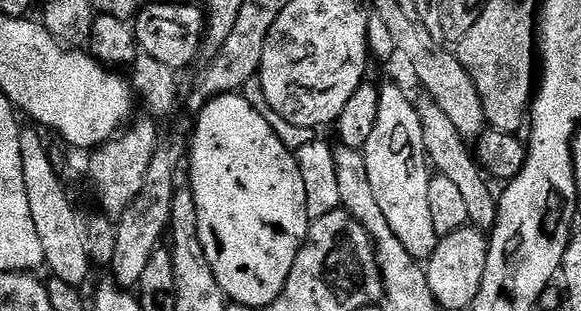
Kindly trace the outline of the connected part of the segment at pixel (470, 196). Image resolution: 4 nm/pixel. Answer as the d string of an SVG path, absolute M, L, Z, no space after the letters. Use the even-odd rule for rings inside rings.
M422 97L422 100L417 100L416 106L420 117L420 129L424 129L424 149L431 168L437 174L448 177L448 181L452 181L458 187L468 208L470 223L474 227L493 228L498 220L498 200L495 192L490 192L491 184L482 168L478 166L471 144L456 130L456 125L452 125L451 119L444 114L444 109L440 109L440 105L436 105L436 101Z

